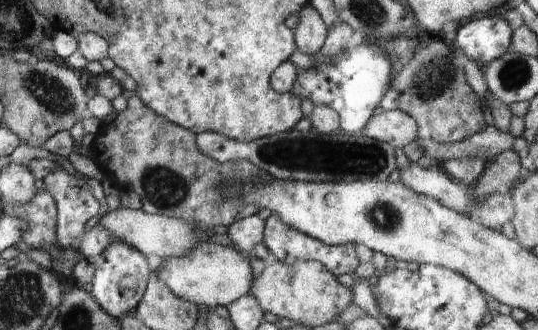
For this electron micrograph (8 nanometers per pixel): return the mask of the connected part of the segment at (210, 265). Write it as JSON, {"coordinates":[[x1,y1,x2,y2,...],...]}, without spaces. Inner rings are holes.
{"coordinates":[[209,240,201,242,189,255,183,258,165,258,157,270,159,280,163,280,172,292,181,299,189,300,195,305,207,305,215,309,219,305,228,306,242,295,249,294,253,283,253,270,245,253,235,250,229,244,217,244]]}

